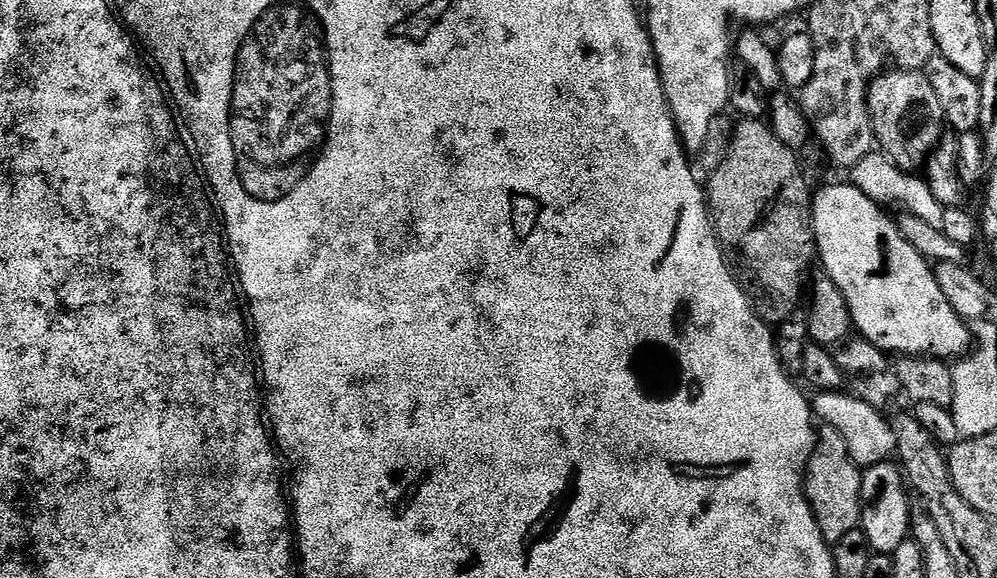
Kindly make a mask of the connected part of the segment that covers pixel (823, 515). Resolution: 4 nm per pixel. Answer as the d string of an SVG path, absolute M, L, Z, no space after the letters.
M827 426L819 429L804 475L804 493L818 522L818 530L822 530L822 538L830 546L838 543L850 530L859 528L862 468L851 458L846 440L838 430Z

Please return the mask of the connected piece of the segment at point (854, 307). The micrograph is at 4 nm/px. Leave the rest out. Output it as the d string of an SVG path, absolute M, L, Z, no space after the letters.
M851 182L844 184L832 184L829 188L824 188L821 192L815 193L812 202L812 225L814 226L814 234L816 235L816 251L818 260L823 271L828 273L830 278L834 278L834 282L838 282L838 290L842 290L842 294L846 294L846 306L850 306L850 314L855 331L859 333L863 339L870 341L874 346L878 346L883 352L889 354L899 354L901 357L906 356L930 356L933 358L959 358L971 349L974 341L969 325L961 316L956 316L954 310L950 306L950 302L946 302L946 297L942 294L942 289L936 281L936 274L933 265L925 260L922 254L918 254L918 250L914 250L914 246L910 246L910 242L906 242L906 238L900 233L899 223L895 219L891 220L887 216L885 209L881 205L876 204L870 198L866 198L866 194L862 194L862 190L858 190Z

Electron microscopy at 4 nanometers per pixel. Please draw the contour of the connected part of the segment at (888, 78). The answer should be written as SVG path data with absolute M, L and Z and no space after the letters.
M885 70L879 73L868 85L868 113L872 119L872 132L876 136L876 148L904 172L919 173L946 134L942 106L938 103L930 82L920 70Z

